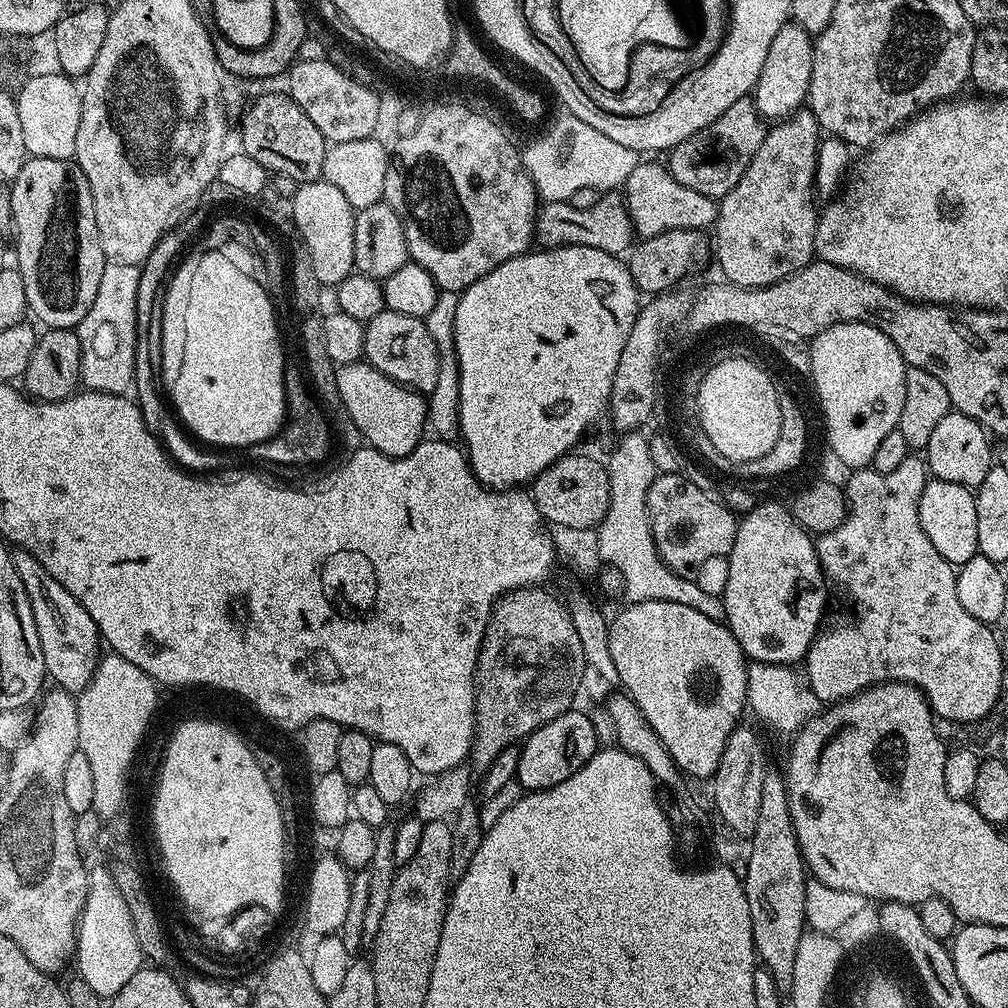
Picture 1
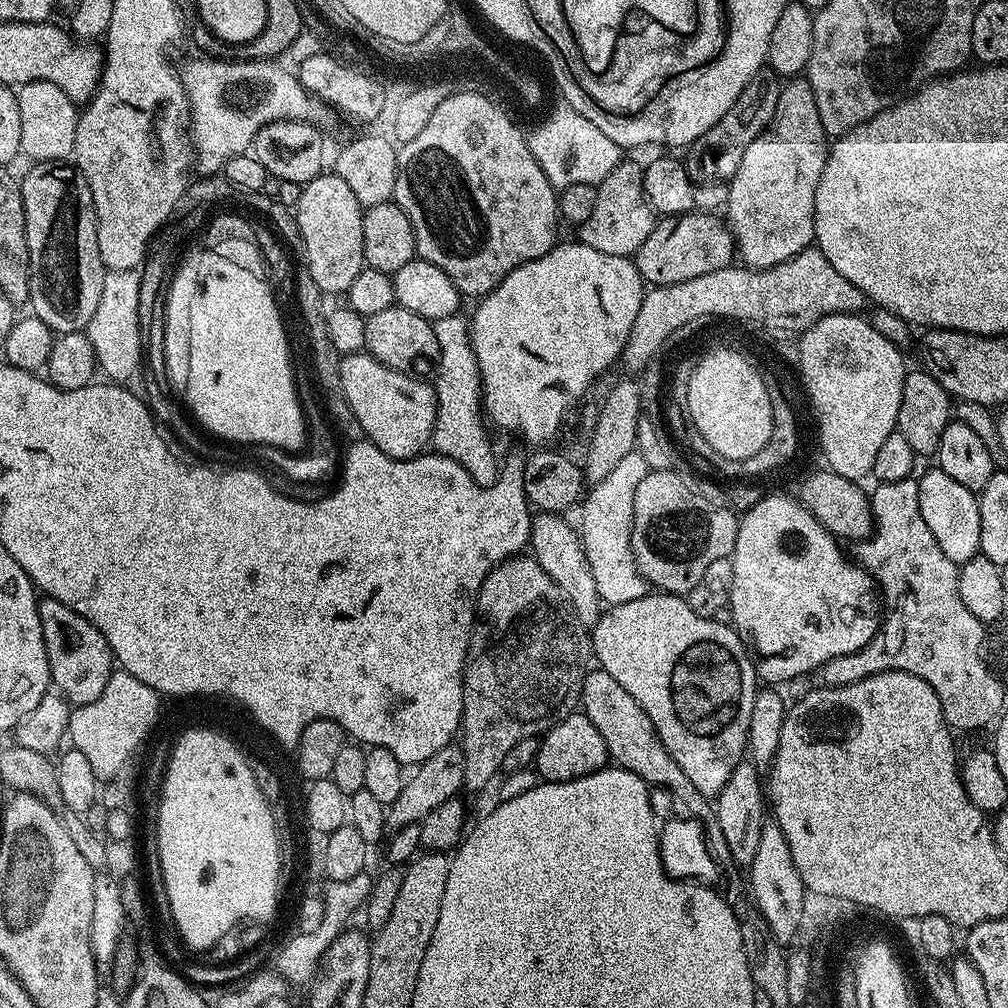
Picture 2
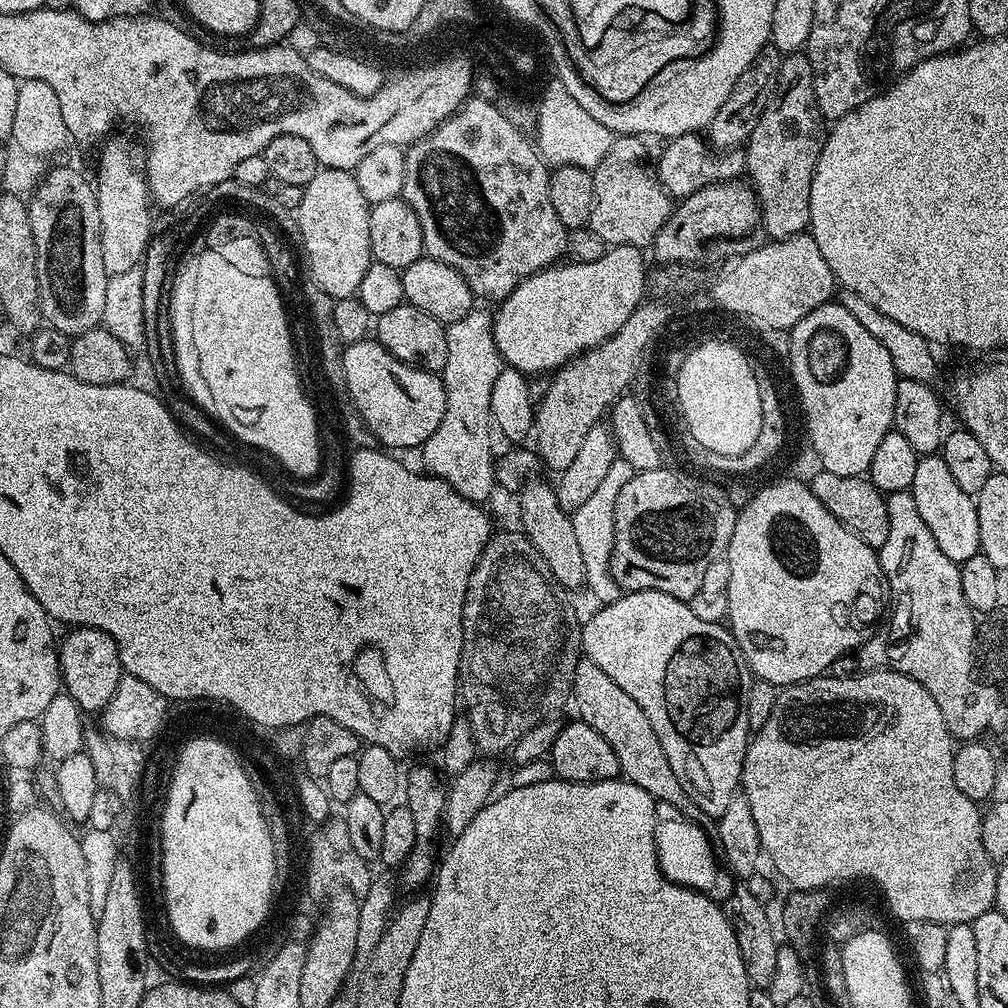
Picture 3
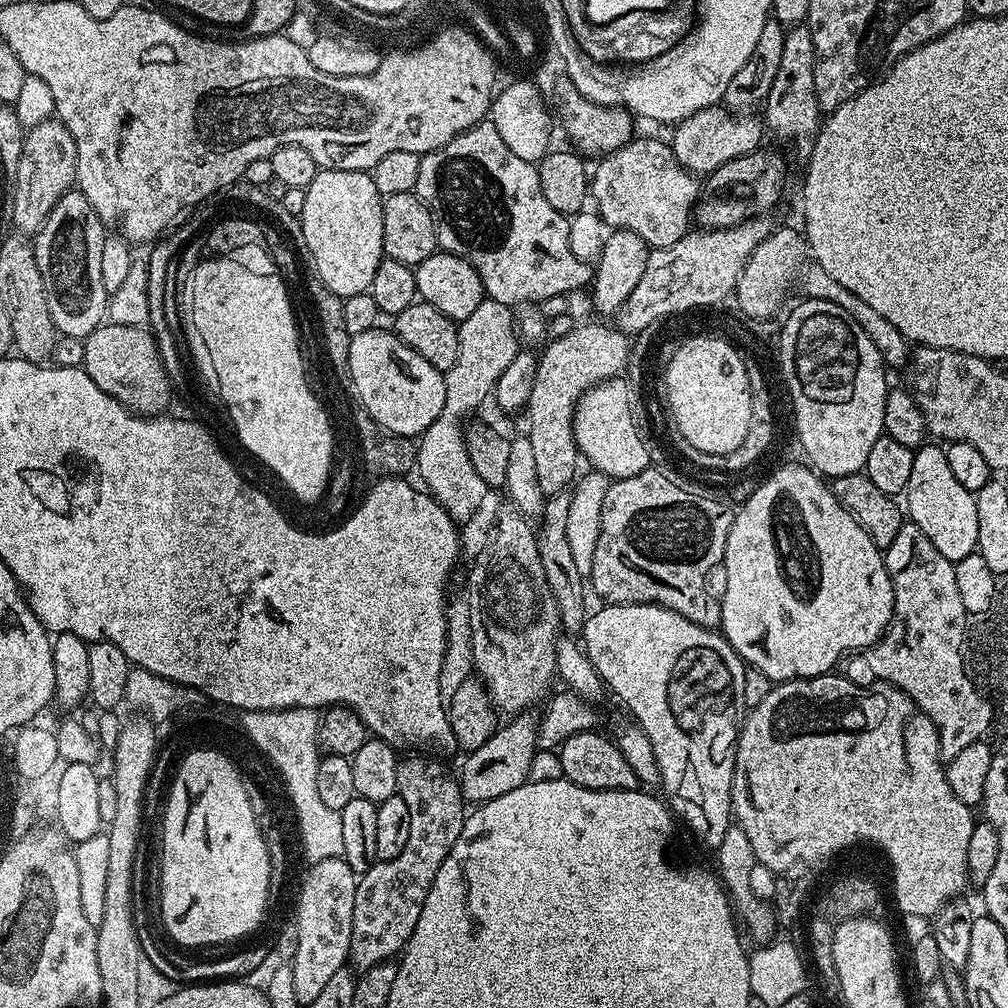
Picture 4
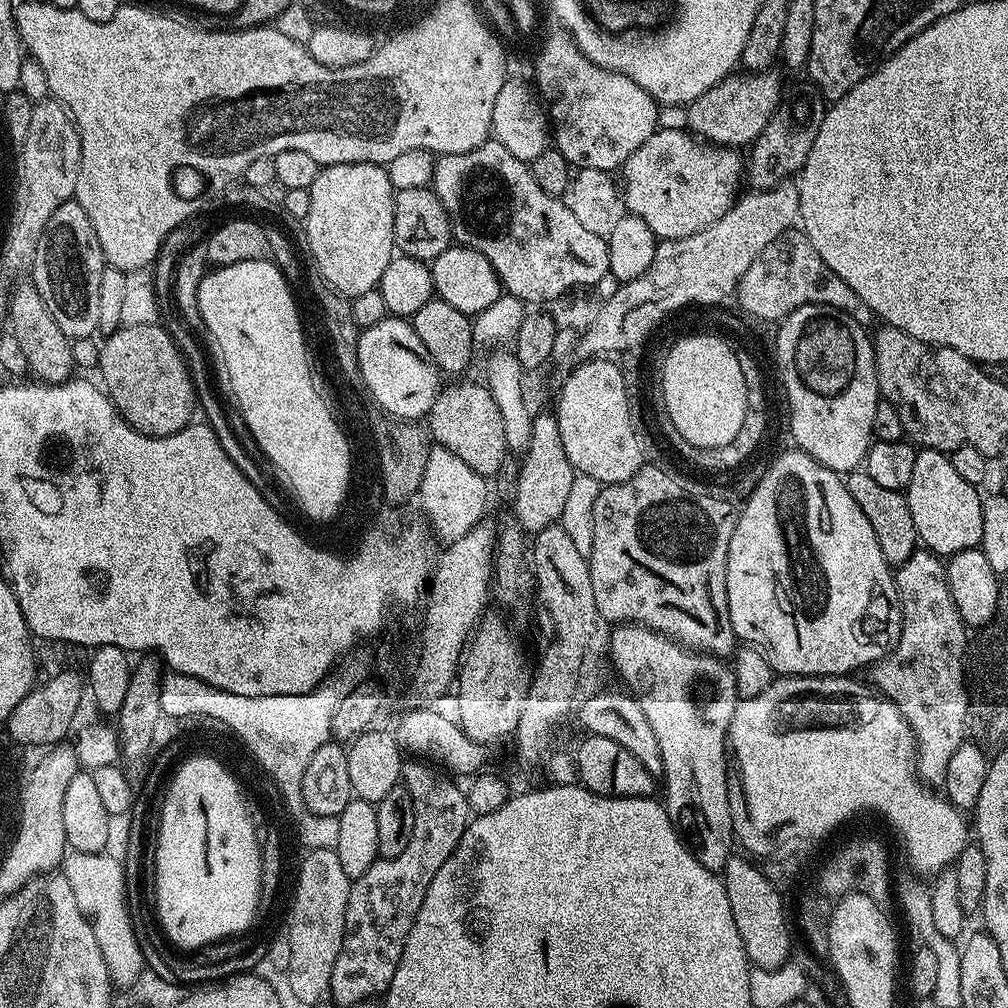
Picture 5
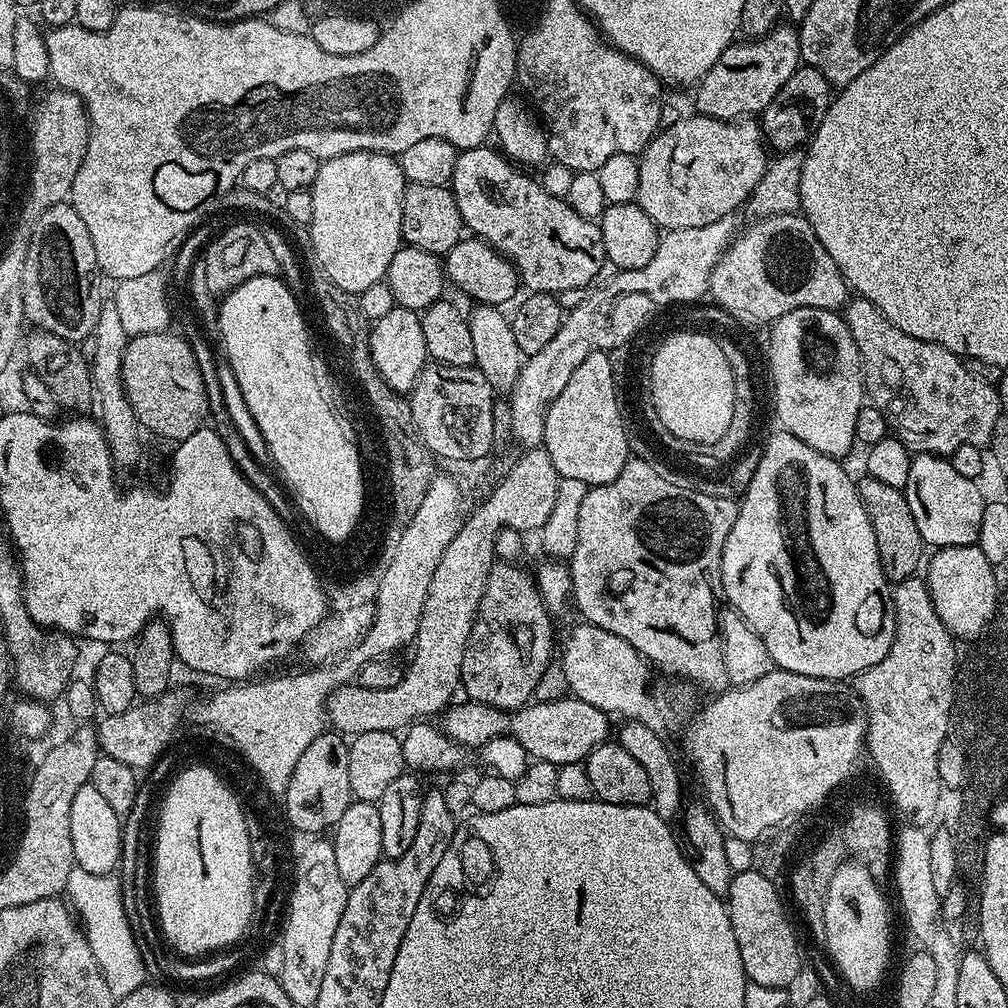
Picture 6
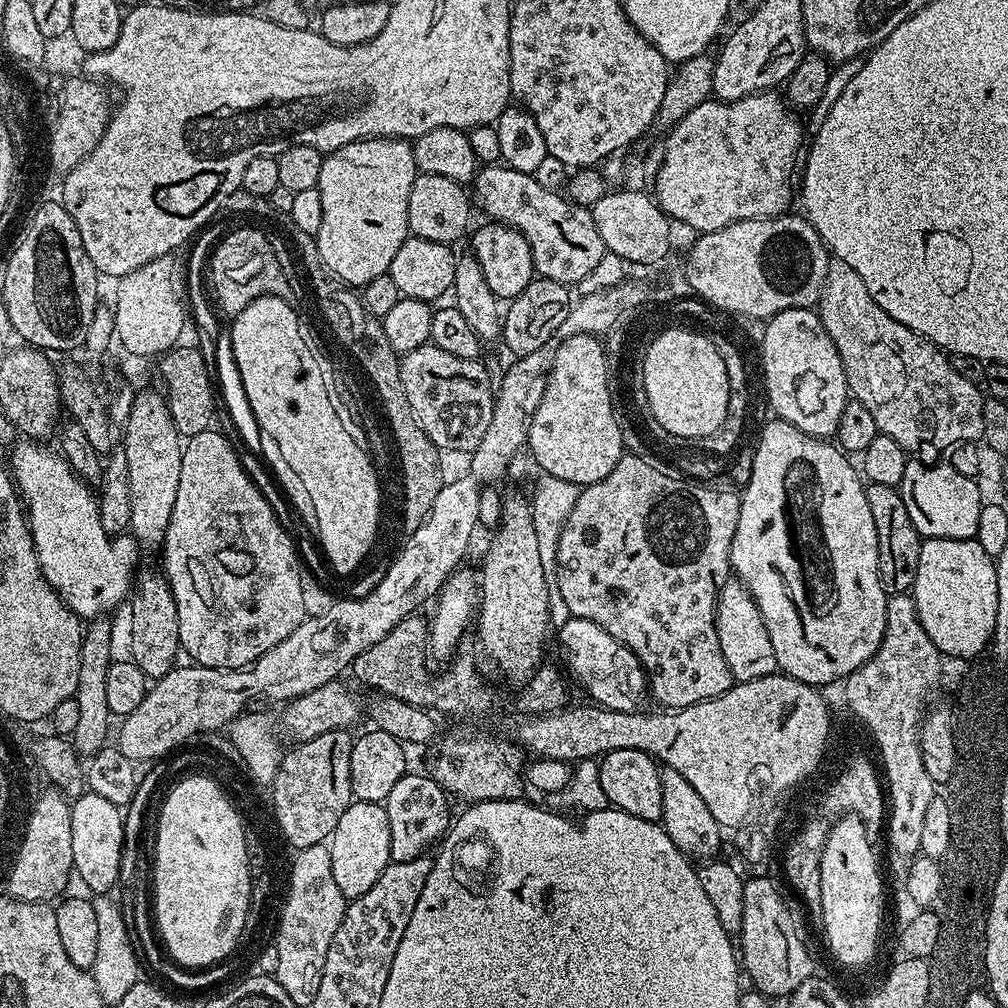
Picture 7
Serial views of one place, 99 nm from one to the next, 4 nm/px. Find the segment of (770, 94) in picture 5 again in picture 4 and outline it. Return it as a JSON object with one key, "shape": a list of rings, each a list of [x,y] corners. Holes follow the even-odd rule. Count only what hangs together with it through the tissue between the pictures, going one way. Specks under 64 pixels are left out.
{"shape":[[[713,106],[698,110],[698,114],[690,114],[690,118],[675,125],[673,132],[676,133],[670,137],[672,153],[680,165],[693,174],[713,172],[734,158],[742,158],[742,154],[756,151],[761,147],[763,140],[760,139],[766,136],[766,129],[757,117],[755,120],[752,114],[733,112],[724,106]]]}

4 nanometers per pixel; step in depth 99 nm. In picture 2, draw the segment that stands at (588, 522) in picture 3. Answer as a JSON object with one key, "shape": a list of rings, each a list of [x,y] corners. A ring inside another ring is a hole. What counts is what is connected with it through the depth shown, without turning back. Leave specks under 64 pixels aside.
{"shape":[[[634,450],[630,454],[625,454],[614,465],[614,470],[610,470],[610,474],[602,478],[602,482],[591,485],[579,509],[581,512],[578,531],[586,562],[590,562],[594,586],[598,586],[600,599],[608,606],[634,602],[634,598],[642,598],[650,592],[648,580],[638,570],[632,553],[634,490],[638,490],[638,485],[642,483],[642,478],[646,478],[649,470],[646,458],[642,458],[640,452]]]}

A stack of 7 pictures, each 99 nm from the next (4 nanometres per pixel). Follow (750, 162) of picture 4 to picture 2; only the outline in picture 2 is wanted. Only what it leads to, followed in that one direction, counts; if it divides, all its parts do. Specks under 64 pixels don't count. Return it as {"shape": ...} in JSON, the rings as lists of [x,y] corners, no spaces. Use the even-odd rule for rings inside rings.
{"shape":[[[687,212],[657,219],[654,230],[650,230],[650,238],[646,238],[634,254],[640,277],[649,285],[661,286],[690,282],[690,278],[702,278],[702,274],[729,267],[737,255],[736,240],[727,223],[718,217],[710,212]]]}

